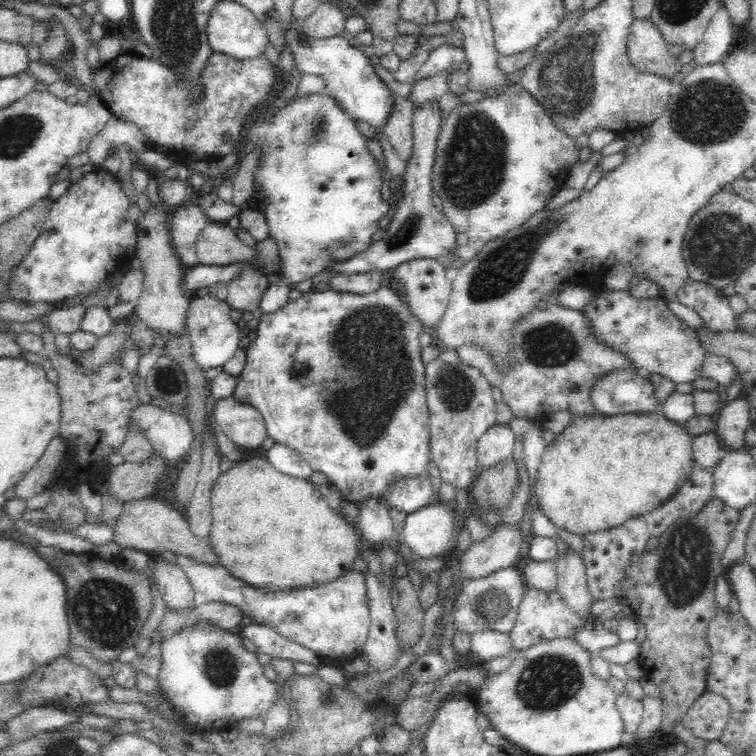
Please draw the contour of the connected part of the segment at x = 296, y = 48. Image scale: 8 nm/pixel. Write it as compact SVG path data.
M292 19L291 26L285 33L285 42L292 56L295 58L295 66L301 74L316 74L326 81L326 91L334 97L343 109L351 115L354 121L359 120L365 122L376 130L383 128L384 122L388 120L392 110L392 95L388 86L378 77L374 71L374 65L371 59L366 56L366 53L361 49L360 45L350 45L348 39L344 39L340 35L334 35L326 40L319 38L308 38L306 40L297 32L298 22Z

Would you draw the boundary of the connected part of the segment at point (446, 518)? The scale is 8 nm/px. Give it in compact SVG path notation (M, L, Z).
M440 500L411 512L405 518L400 537L420 558L441 557L450 551L457 520Z

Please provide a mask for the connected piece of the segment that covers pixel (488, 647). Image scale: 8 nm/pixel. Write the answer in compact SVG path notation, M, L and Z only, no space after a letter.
M482 630L482 632L472 634L471 644L470 653L479 657L482 662L504 656L508 652L515 652L509 634L497 632L496 630Z

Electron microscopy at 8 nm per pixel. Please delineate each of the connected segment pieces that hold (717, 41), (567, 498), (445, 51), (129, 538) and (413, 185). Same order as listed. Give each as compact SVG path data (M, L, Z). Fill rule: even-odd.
M722 4L714 13L702 40L693 48L693 60L697 65L720 62L734 45L732 19Z
M660 409L652 412L652 414L616 414L616 416L598 414L594 416L574 415L572 417L572 422L568 427L558 433L556 438L545 448L535 476L535 482L532 485L532 496L537 506L558 528L564 528L582 536L583 534L620 526L629 518L642 516L660 506L690 476L693 469L692 436L688 434L682 424L671 422Z
M444 44L430 51L426 62L416 72L414 81L420 81L440 71L450 71L458 68L465 59L466 54L463 47Z
M144 497L124 502L121 513L113 522L114 542L120 548L134 548L147 554L165 552L166 550L192 557L196 562L208 564L210 566L220 564L218 554L210 546L208 537L194 535L188 526L186 515L177 508L170 508L155 498Z
M428 101L419 107L413 107L412 115L412 128L413 128L413 156L411 160L407 163L404 185L402 187L402 193L404 195L404 200L395 207L395 216L392 222L387 226L385 234L382 239L374 240L367 248L366 251L352 256L350 260L346 262L336 262L330 266L330 272L340 272L341 274L364 274L364 272L374 272L374 270L389 270L390 268L396 268L399 264L403 262L408 262L415 258L432 258L439 261L446 269L450 269L450 273L454 273L456 270L460 269L464 261L460 257L454 255L452 250L456 248L456 234L455 228L446 221L446 217L442 212L439 212L433 206L433 188L432 186L432 168L434 166L434 157L437 146L437 139L439 136L440 128L442 127L442 122L444 121L443 112L438 105L438 101Z

